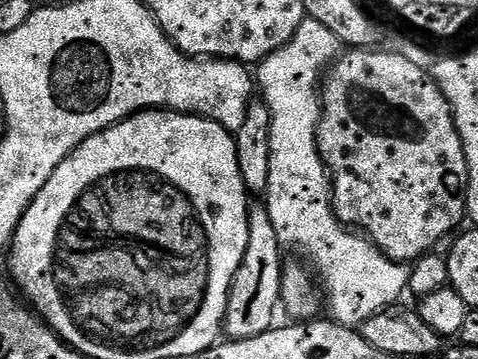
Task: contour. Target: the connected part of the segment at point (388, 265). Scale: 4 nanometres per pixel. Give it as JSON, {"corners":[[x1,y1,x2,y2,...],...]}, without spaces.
{"corners":[[307,16,300,28,296,28,296,36,292,36,292,40,284,44,284,48,272,52,257,63,256,82,260,87,260,98,272,112,272,172,268,172,264,205,268,216,272,216,272,228,276,228,276,236,282,247,287,251,295,250,300,257,307,258,302,260,309,263,313,273,320,279,325,301,326,298,330,301,329,317,341,326,361,328,373,314,395,305,401,299,398,297,407,293,410,271,403,263,394,262,382,253,369,238,343,226,334,214,330,172,318,151,318,121,322,115,320,87,324,75,339,54,338,37,329,28,324,28,320,20]]}

